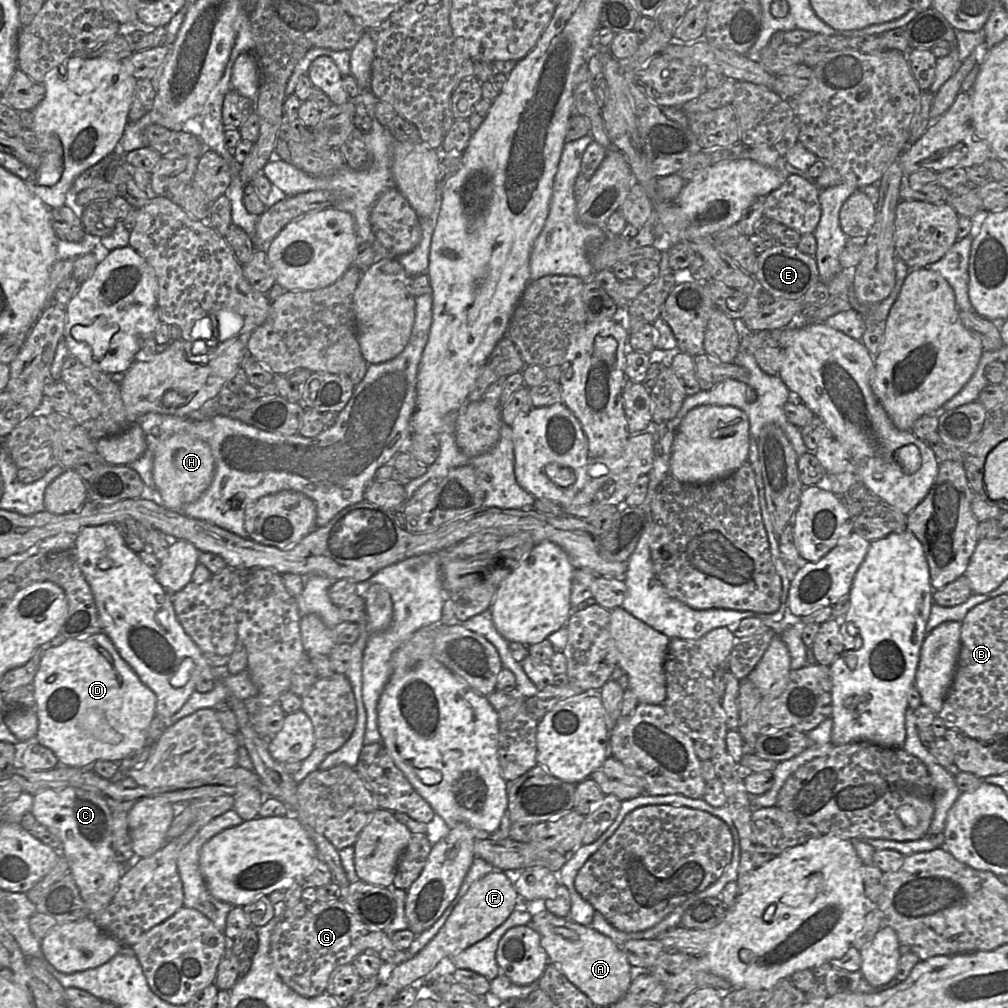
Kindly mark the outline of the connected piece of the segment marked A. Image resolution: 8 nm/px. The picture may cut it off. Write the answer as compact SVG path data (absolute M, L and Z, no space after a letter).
M530 902L527 911L532 914L529 926L540 935L549 962L555 963L596 1007L612 1006L627 994L635 972L620 946L591 927L550 913L542 902Z

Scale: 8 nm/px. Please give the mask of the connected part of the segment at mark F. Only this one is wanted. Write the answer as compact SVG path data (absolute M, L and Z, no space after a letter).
M493 872L476 880L432 940L411 959L397 965L385 984L399 992L429 973L441 959L451 957L483 940L509 917L519 900L514 885L503 872Z

